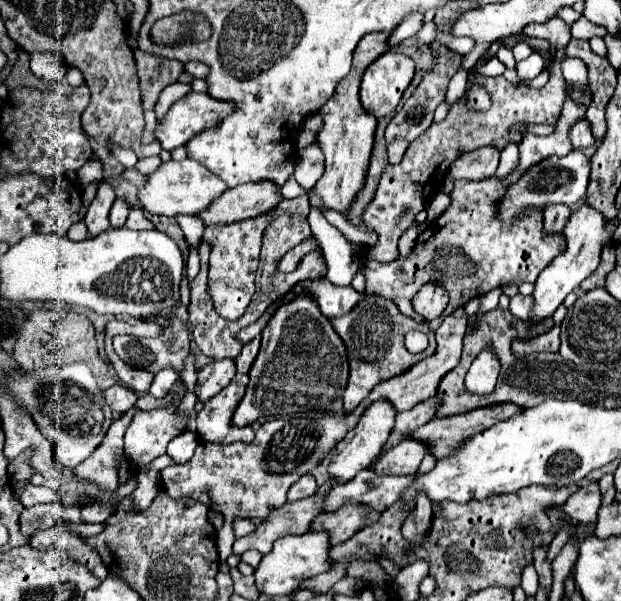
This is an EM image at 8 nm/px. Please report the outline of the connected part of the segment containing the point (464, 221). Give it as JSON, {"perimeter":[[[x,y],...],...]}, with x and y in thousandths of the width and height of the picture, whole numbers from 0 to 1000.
{"perimeter":[[[915,95],[905,98],[905,121],[911,131],[911,168],[908,168],[908,185],[902,188],[902,198],[892,211],[889,225],[866,228],[857,221],[847,221],[844,231],[837,235],[837,268],[831,281],[815,295],[802,298],[799,291],[776,298],[776,301],[734,301],[731,318],[725,321],[728,334],[721,348],[702,364],[702,371],[692,371],[683,388],[670,398],[670,408],[657,428],[641,424],[634,434],[612,438],[605,431],[586,431],[580,441],[580,454],[589,461],[589,488],[593,491],[609,491],[618,498],[628,498],[647,524],[667,531],[667,534],[683,534],[680,524],[673,524],[663,514],[663,494],[689,471],[702,468],[718,481],[725,491],[725,504],[715,514],[715,521],[692,534],[692,547],[702,551],[712,534],[738,511],[747,511],[757,498],[776,494],[795,478],[808,478],[818,471],[860,471],[873,448],[911,414],[908,391],[889,391],[879,394],[873,384],[873,354],[847,354],[841,368],[831,374],[805,374],[799,368],[799,334],[808,328],[812,314],[824,304],[834,301],[853,275],[863,268],[873,268],[876,261],[886,258],[911,258],[921,251],[921,238],[915,231],[918,215],[924,211],[928,201],[934,201],[944,188],[940,175],[928,165],[921,165],[924,145],[944,148],[947,145],[947,108],[931,98],[931,95]]]}

